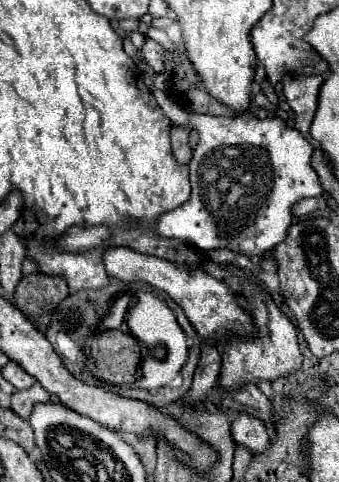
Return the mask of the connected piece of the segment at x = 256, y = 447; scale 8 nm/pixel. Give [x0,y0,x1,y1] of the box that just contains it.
[231,415,269,455]

